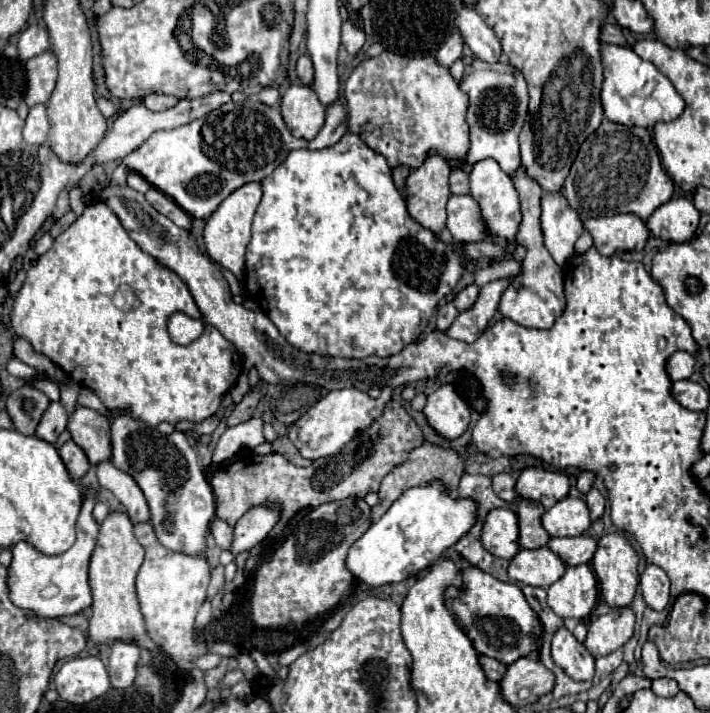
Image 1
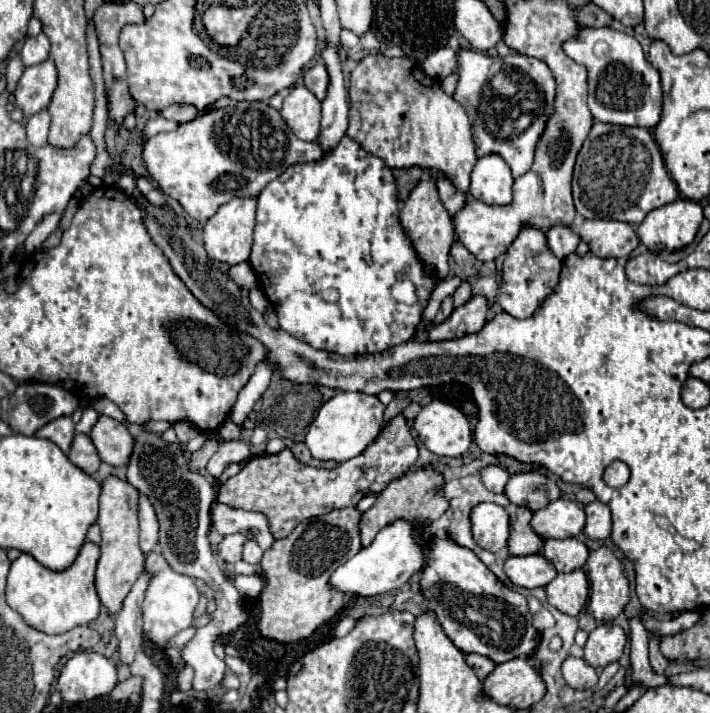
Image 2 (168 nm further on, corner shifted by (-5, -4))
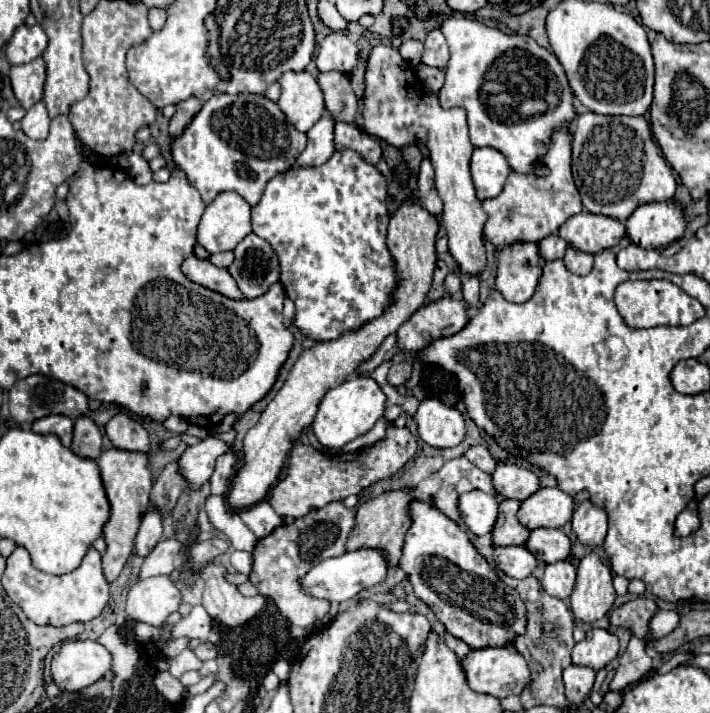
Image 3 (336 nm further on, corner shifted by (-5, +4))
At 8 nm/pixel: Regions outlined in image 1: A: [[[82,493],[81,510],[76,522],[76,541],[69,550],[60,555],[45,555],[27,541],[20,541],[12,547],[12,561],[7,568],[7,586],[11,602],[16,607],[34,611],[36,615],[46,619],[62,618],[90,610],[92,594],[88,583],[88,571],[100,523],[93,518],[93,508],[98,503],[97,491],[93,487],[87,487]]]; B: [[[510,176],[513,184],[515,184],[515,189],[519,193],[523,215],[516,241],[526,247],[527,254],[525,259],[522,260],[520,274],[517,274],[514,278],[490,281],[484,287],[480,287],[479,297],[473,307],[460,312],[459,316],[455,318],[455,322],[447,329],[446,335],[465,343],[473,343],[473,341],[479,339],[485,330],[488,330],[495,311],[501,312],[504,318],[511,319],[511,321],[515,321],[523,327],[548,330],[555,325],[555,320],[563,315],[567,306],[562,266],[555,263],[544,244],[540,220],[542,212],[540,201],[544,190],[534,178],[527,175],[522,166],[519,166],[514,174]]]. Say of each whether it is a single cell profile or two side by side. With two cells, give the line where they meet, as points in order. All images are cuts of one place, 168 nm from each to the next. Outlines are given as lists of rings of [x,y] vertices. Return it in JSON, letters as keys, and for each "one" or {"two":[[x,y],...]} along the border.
{"A":"one","B":{"two":[[512,278],[500,296],[498,310]]}}

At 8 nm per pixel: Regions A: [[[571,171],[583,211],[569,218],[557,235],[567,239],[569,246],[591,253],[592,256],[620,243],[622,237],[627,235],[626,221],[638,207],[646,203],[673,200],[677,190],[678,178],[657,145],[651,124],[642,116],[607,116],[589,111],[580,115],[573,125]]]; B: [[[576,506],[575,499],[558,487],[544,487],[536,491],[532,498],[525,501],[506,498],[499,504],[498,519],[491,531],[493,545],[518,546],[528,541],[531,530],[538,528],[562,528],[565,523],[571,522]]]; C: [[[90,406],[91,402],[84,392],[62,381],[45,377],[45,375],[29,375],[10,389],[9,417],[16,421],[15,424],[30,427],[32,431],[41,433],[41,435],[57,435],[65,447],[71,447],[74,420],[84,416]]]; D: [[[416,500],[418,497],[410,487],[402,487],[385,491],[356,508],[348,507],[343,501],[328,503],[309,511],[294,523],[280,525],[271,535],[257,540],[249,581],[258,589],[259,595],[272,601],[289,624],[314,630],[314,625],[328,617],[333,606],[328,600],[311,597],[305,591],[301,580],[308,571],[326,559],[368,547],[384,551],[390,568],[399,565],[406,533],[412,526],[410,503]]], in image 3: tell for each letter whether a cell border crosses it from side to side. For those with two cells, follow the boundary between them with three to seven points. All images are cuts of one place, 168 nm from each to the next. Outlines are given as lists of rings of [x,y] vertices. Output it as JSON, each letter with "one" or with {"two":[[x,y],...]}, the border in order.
{"A":{"two":[[583,210],[618,218],[624,224]]},"B":{"two":[[521,502],[517,510],[517,518],[530,530]]},"C":{"two":[[73,420],[65,414],[54,413],[37,418],[30,426]]},"D":{"two":[[356,508],[354,510],[354,525],[346,540],[347,550]]}}

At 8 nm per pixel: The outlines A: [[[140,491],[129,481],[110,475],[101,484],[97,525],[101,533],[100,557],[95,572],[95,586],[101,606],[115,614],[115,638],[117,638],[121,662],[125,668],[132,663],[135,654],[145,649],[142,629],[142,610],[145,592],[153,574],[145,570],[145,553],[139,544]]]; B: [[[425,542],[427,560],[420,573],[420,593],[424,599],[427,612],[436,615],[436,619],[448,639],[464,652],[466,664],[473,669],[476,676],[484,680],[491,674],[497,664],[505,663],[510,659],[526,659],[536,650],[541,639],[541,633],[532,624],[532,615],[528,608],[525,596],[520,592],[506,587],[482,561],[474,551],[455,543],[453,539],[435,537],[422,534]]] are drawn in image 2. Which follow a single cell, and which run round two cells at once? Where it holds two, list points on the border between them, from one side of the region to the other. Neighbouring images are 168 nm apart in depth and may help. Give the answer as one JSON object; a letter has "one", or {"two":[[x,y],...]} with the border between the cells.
{"A":{"two":[[145,570],[135,579],[115,614]]},"B":{"two":[[464,653],[475,652],[482,654],[497,663]]}}

